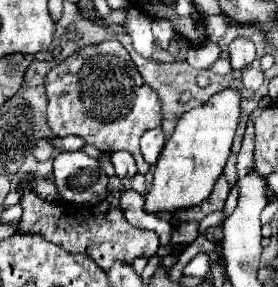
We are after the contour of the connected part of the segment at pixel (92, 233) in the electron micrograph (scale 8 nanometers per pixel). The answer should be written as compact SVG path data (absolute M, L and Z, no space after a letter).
M26 173L18 183L18 189L22 189L20 205L22 205L24 213L18 223L16 235L40 235L46 241L50 241L70 253L92 253L94 261L98 261L98 265L104 271L108 271L112 267L112 263L116 263L116 261L132 265L134 259L138 259L138 257L150 259L152 255L156 255L156 251L160 247L158 235L154 231L136 229L126 221L122 207L120 207L122 191L110 189L102 203L88 207L88 209L80 207L80 213L72 213L58 201L42 199L32 187L34 179L36 179L34 173Z

